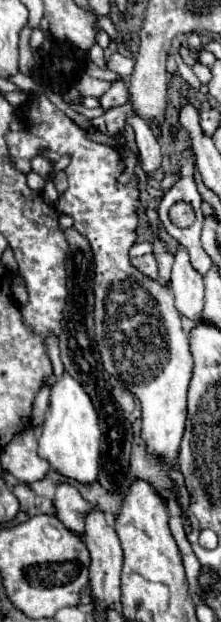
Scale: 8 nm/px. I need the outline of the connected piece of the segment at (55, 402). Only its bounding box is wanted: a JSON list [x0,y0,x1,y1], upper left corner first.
[38,373,100,485]

